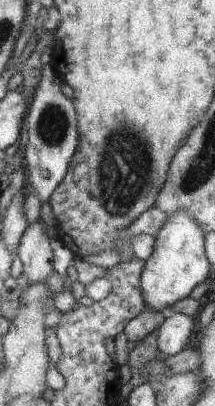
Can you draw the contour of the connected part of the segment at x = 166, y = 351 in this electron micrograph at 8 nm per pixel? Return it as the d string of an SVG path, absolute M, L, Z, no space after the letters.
M168 312L157 332L156 346L159 352L166 357L178 354L188 344L194 326L193 317L180 312Z

